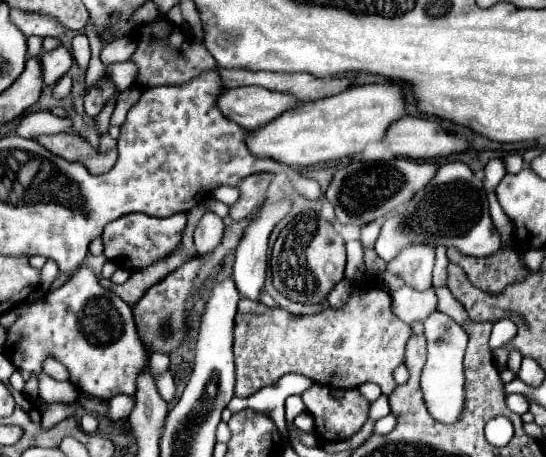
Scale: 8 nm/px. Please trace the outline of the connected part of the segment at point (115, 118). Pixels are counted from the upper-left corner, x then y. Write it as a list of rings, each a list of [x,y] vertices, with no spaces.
[[[132,86],[132,88],[128,88],[128,90],[118,94],[118,102],[116,102],[116,108],[114,108],[114,114],[112,114],[112,120],[110,120],[112,126],[120,126],[126,120],[128,110],[138,102],[140,94],[142,92],[136,90],[136,86]]]

